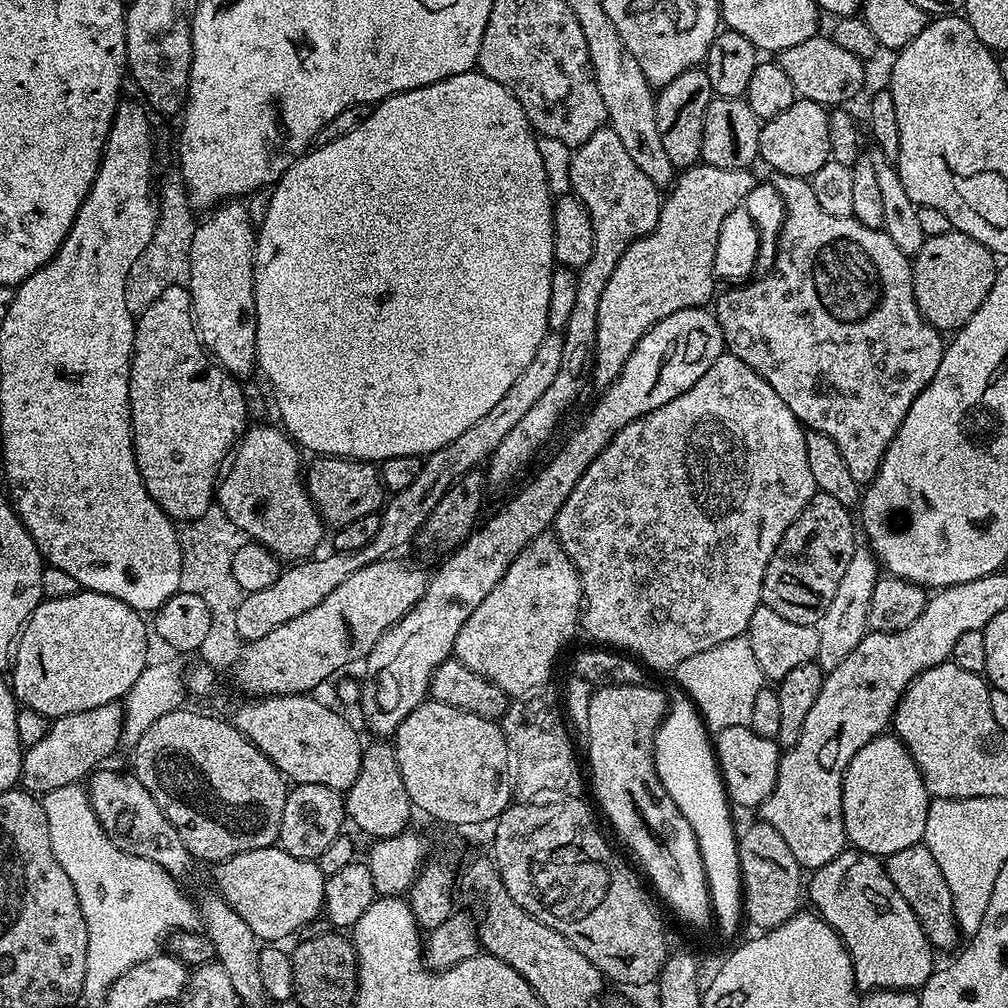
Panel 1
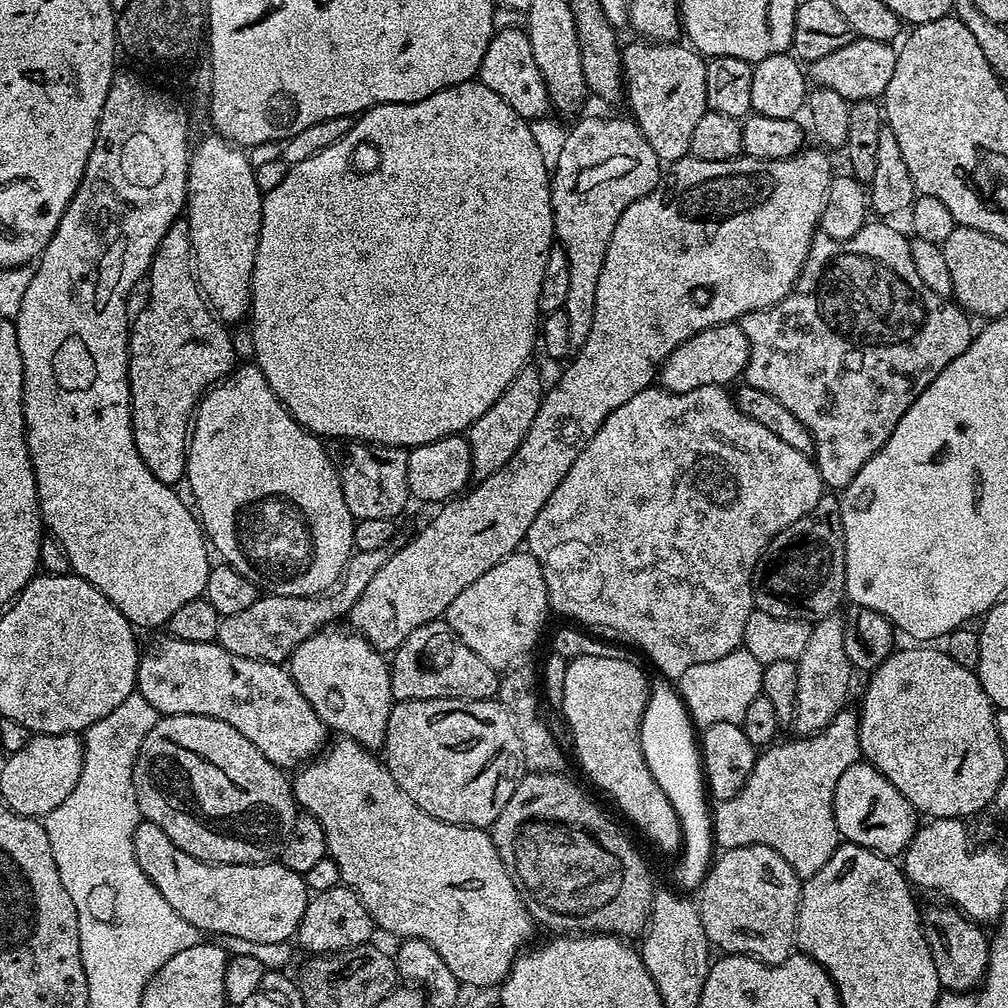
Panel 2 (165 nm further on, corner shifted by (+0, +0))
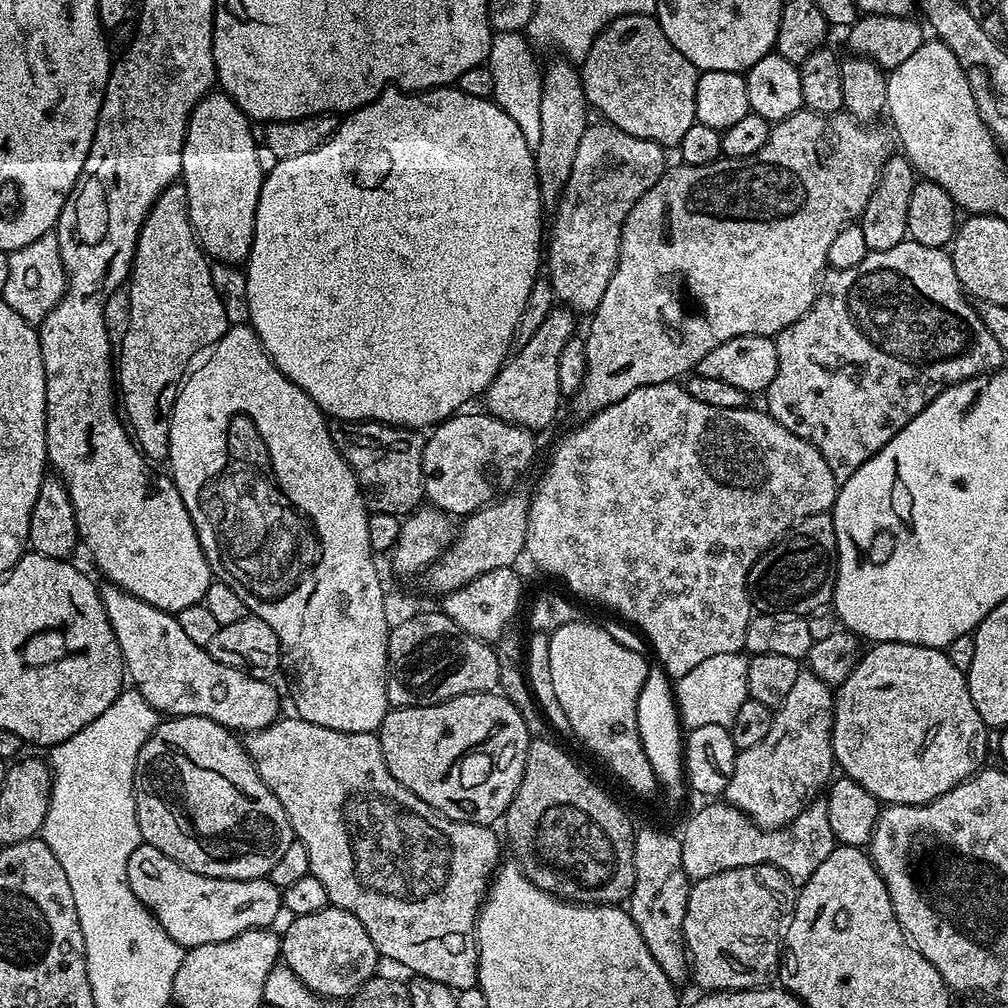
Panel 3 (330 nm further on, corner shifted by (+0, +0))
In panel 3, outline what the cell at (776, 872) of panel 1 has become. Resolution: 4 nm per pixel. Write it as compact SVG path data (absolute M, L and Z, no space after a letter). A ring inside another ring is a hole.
M769 864L738 866L695 881L688 890L686 916L682 922L691 983L696 983L705 993L765 987L777 971L782 955L782 933L795 907L796 892L792 881L785 872Z

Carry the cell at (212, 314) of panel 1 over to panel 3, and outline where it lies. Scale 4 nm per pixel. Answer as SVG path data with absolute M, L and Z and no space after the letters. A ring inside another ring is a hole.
M223 90L213 91L199 100L188 115L188 133L182 146L182 183L186 186L188 213L200 246L213 261L222 264L243 265L252 249L254 218L258 210L258 194L266 175L260 169L260 156L256 153L258 140L252 137L253 121Z

